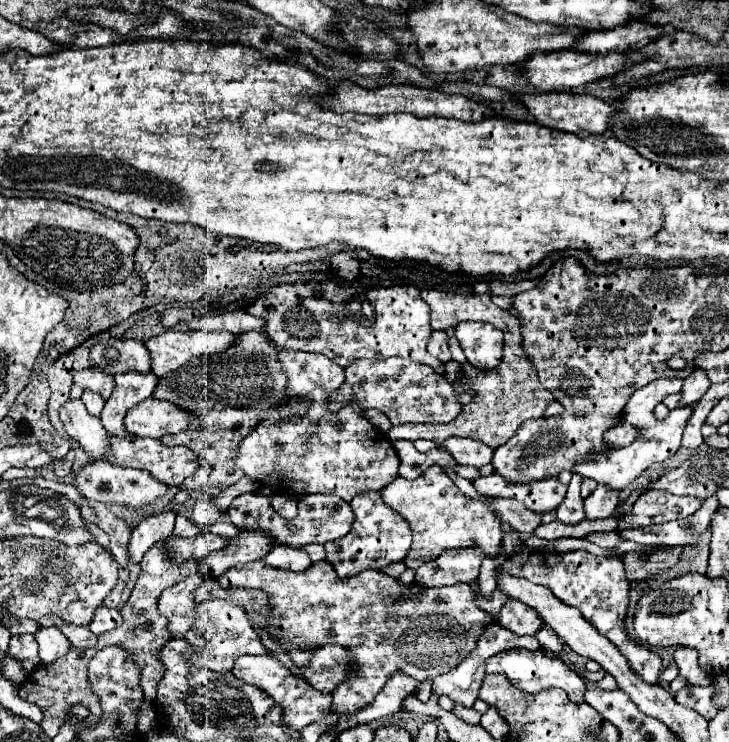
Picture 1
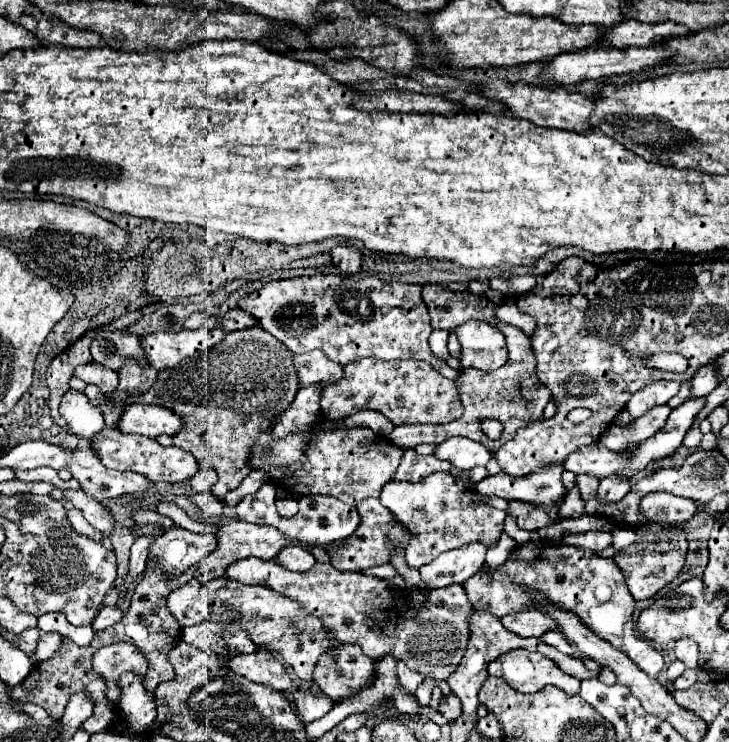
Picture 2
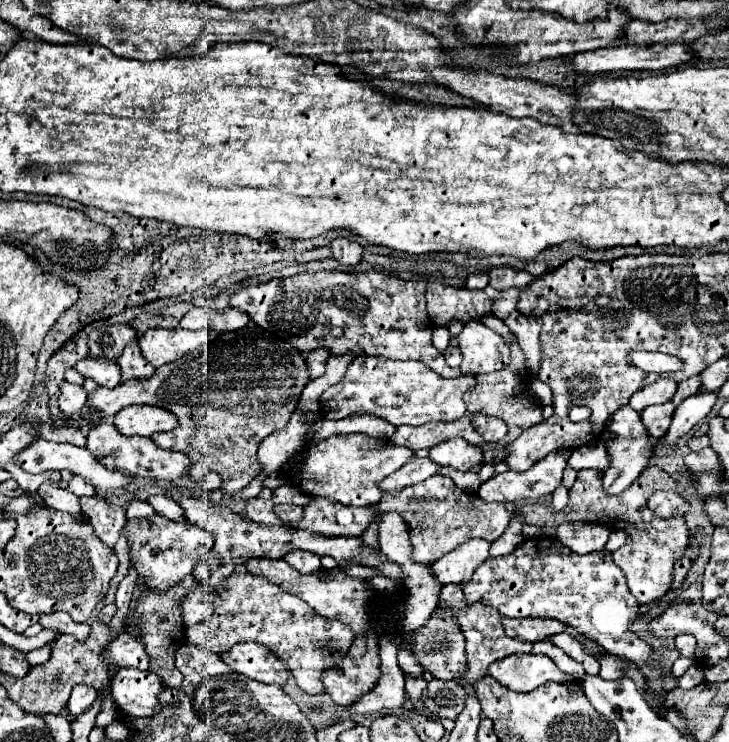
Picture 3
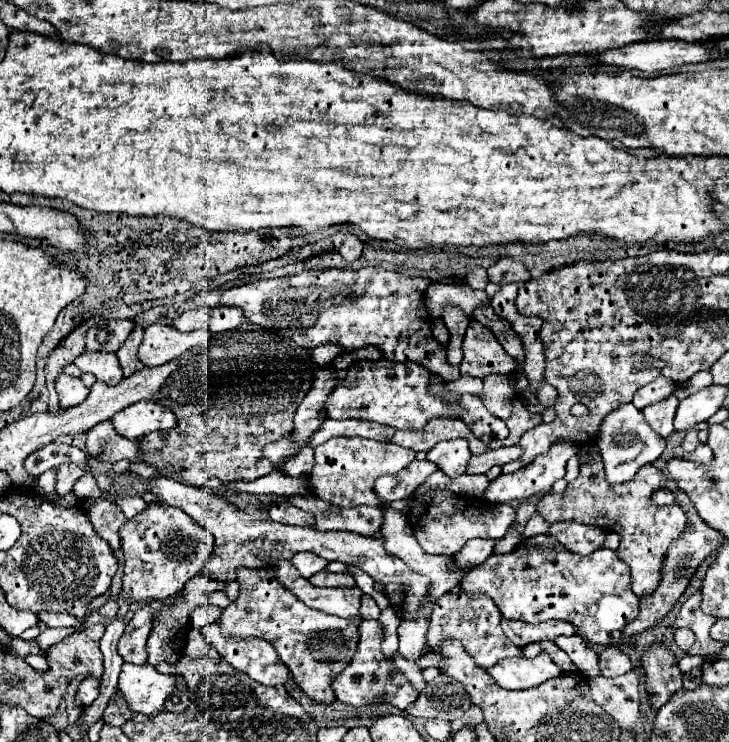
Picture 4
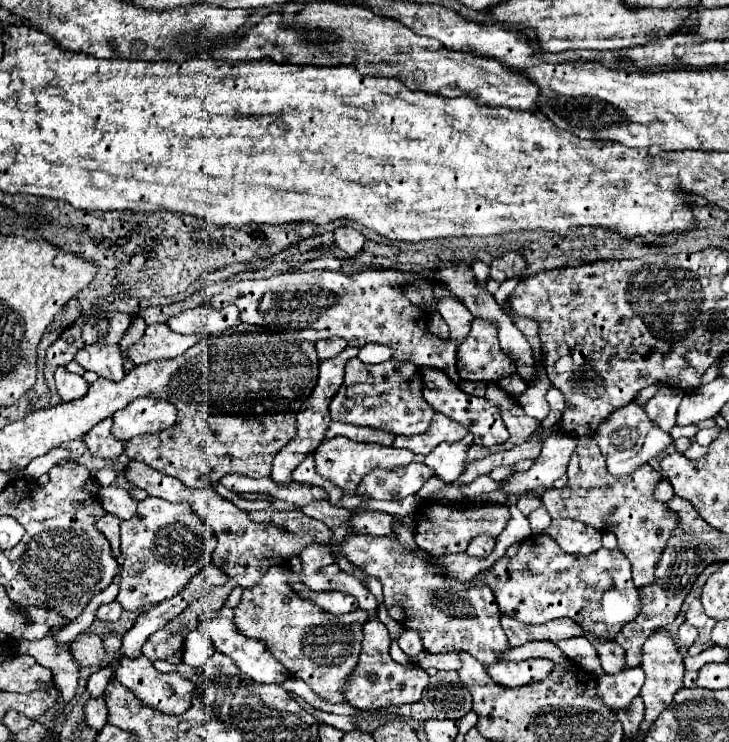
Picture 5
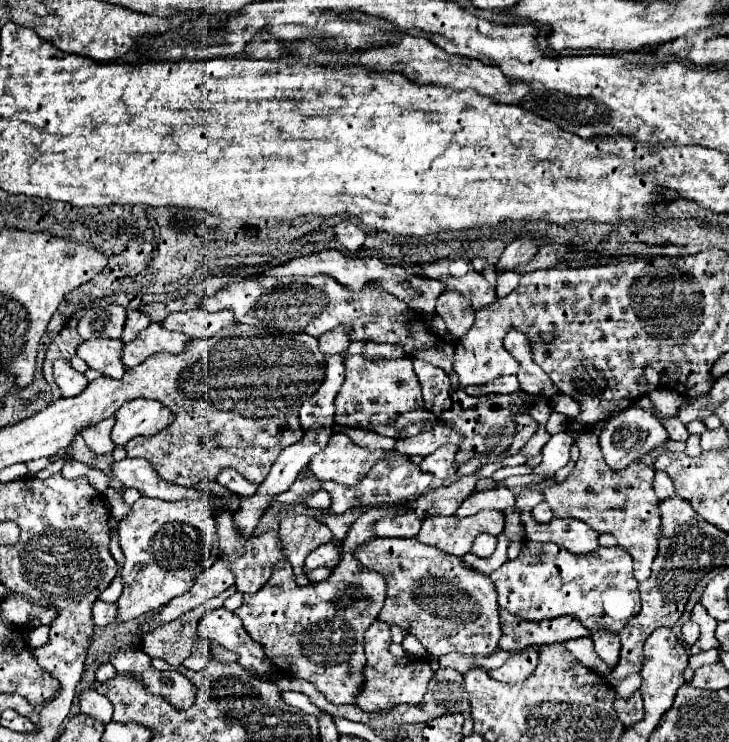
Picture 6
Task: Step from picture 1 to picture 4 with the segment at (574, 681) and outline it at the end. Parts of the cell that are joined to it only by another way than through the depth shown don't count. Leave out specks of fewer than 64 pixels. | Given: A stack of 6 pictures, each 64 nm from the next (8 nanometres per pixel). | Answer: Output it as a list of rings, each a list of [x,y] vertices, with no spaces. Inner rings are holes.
[[[542,652],[532,660],[522,656],[500,660],[500,664],[488,668],[488,674],[496,680],[498,686],[506,690],[526,690],[558,676],[560,668],[550,660],[546,652]]]

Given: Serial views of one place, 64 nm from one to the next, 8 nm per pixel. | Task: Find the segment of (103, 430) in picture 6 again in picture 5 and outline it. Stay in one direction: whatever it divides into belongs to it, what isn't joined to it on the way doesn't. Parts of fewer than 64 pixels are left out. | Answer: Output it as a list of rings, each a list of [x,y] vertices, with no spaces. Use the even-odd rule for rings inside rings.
[[[112,418],[102,420],[90,432],[84,434],[84,442],[86,442],[88,450],[92,452],[92,456],[114,460],[118,454],[124,452],[124,444],[110,434],[110,428],[112,428]]]

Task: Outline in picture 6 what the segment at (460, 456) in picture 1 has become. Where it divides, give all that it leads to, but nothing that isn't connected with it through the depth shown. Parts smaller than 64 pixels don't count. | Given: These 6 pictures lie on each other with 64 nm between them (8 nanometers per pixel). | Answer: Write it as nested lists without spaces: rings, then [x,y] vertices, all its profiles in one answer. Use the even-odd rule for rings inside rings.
[[[446,444],[444,448],[438,448],[432,454],[424,456],[424,460],[420,462],[420,470],[428,472],[440,480],[456,480],[454,456],[456,456],[456,446]]]

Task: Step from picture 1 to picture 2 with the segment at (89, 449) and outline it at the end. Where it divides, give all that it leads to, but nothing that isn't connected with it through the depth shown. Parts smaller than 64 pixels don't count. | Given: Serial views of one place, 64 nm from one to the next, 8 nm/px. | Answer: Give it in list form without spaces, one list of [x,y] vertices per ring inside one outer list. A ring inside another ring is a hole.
[[[78,390],[64,392],[60,402],[60,414],[68,422],[70,432],[86,440],[92,440],[92,436],[96,436],[96,432],[100,432],[100,428],[104,426],[102,408],[92,406],[84,392]]]

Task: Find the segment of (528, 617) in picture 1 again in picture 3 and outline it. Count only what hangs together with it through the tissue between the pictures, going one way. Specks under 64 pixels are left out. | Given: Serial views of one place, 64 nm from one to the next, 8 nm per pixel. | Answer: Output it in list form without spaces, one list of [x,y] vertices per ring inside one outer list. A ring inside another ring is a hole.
[[[502,618],[502,626],[508,638],[516,638],[522,642],[540,642],[554,634],[566,632],[566,624],[560,620],[528,620],[528,618]]]

